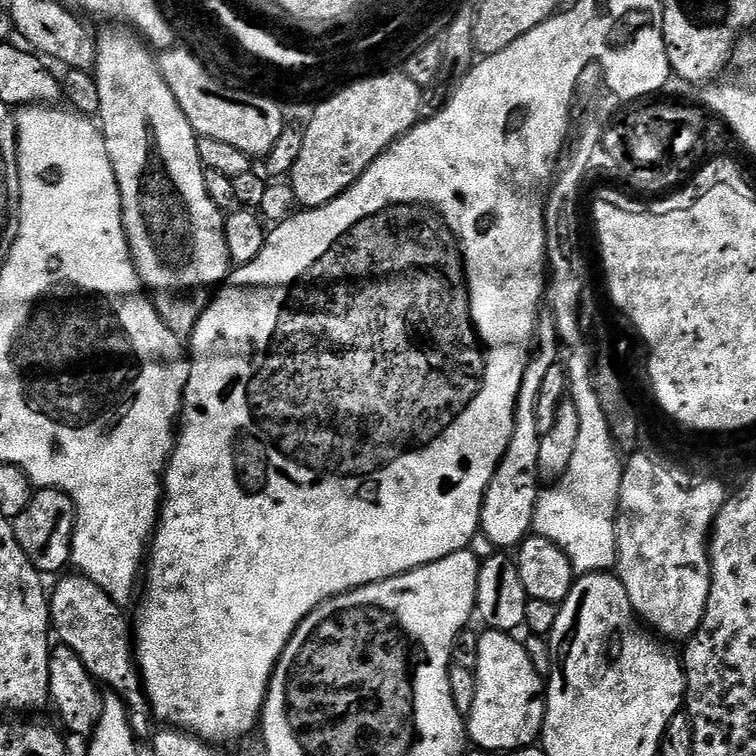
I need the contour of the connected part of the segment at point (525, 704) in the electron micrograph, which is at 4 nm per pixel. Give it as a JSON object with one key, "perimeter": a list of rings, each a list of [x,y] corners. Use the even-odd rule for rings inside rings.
{"perimeter":[[[480,632],[478,642],[478,666],[475,668],[476,693],[474,706],[466,713],[466,736],[480,748],[488,752],[515,753],[518,748],[531,748],[541,739],[544,727],[544,709],[546,700],[542,693],[545,691],[545,681],[534,670],[534,662],[530,662],[530,654],[524,649],[523,643],[515,635],[507,632]]]}

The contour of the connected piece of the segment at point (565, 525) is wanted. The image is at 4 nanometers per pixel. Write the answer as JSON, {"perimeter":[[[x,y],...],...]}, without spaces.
{"perimeter":[[[569,363],[566,371],[570,399],[574,406],[578,406],[578,442],[574,445],[574,454],[570,458],[568,469],[560,475],[559,480],[541,491],[532,526],[535,535],[554,542],[563,550],[566,558],[570,558],[573,573],[606,572],[616,566],[616,512],[620,508],[620,487],[624,473],[622,452],[616,447],[616,440],[610,434],[606,414],[602,414],[602,406],[598,402],[598,394],[594,394],[593,365]]]}

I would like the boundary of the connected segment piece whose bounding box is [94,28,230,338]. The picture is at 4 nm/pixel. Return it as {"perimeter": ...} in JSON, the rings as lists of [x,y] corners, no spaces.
{"perimeter":[[[112,28],[96,40],[94,75],[100,99],[98,124],[114,166],[122,198],[124,236],[128,239],[140,283],[144,285],[162,322],[166,322],[175,336],[188,338],[210,303],[208,288],[223,285],[230,275],[224,233],[225,213],[214,206],[214,202],[210,202],[210,194],[206,194],[205,166],[198,158],[195,130],[186,114],[182,114],[182,106],[178,106],[170,86],[166,86],[159,63],[148,53],[149,45],[139,35],[133,35],[120,28]]]}

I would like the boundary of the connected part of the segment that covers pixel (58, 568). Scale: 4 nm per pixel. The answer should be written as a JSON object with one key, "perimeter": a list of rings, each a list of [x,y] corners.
{"perimeter":[[[36,488],[30,498],[30,506],[26,506],[26,510],[22,510],[22,514],[18,514],[12,521],[18,546],[26,550],[30,562],[41,574],[60,574],[69,567],[72,559],[72,535],[77,523],[74,502],[57,488]]]}

